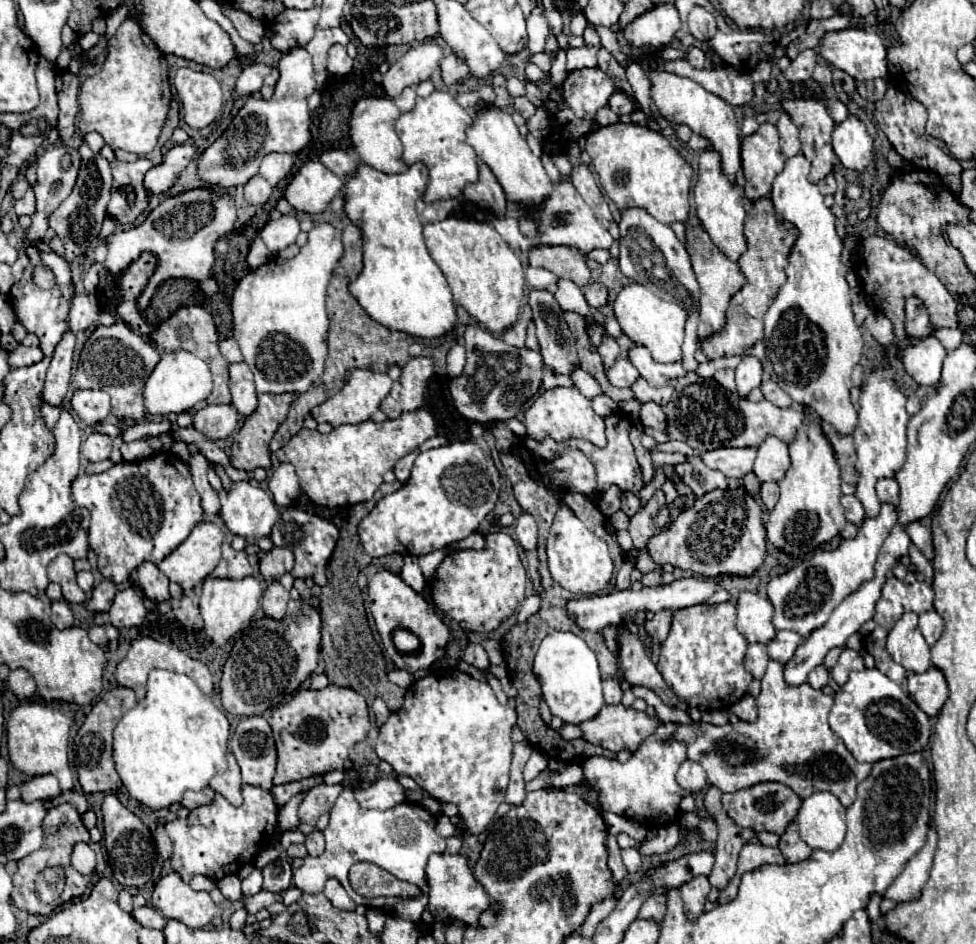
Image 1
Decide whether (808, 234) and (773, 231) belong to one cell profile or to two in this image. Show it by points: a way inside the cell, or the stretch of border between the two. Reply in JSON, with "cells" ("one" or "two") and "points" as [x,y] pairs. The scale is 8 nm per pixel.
{"cells":"two","points":[[781,287],[786,282],[785,270],[788,266],[791,250],[798,238],[798,228],[792,222],[780,221],[776,217],[776,210],[770,197]]}

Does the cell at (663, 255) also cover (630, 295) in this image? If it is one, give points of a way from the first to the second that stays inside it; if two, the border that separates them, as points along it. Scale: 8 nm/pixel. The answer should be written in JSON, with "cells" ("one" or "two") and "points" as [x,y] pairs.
{"cells":"two","points":[[629,282],[643,284],[643,286],[652,290],[659,298],[676,302],[686,309],[688,318],[684,329],[682,356]]}

